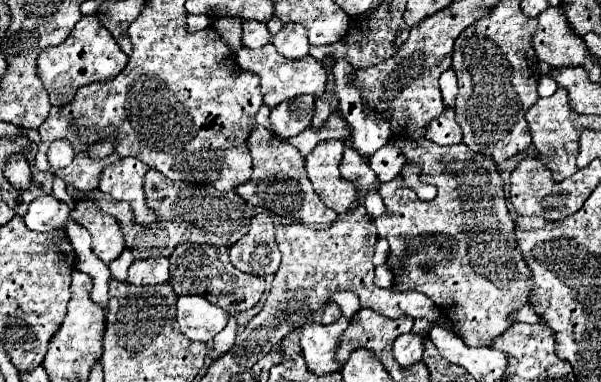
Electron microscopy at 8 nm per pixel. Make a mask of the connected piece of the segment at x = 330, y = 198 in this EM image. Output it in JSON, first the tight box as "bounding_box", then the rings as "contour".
{"bounding_box":[306,139,358,215],"contour":[[[326,139],[320,141],[306,157],[306,171],[314,191],[324,201],[324,205],[338,215],[352,209],[358,195],[356,185],[344,181],[338,171],[344,147],[346,145],[342,139]]]}

